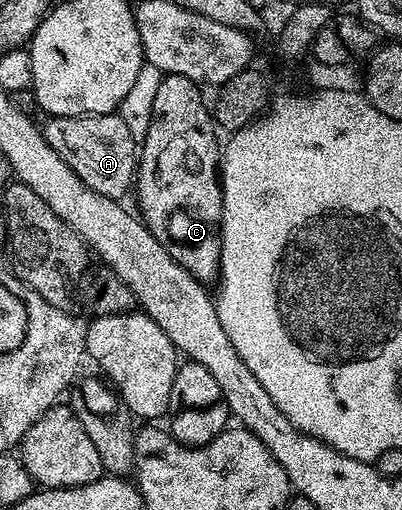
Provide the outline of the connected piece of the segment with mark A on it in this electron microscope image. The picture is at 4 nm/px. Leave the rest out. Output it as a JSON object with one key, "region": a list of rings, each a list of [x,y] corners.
{"region":[[[116,112],[88,113],[85,117],[49,117],[46,122],[43,125],[43,132],[47,143],[63,158],[67,167],[71,167],[71,171],[75,171],[75,175],[79,175],[79,179],[87,183],[87,187],[91,187],[99,195],[114,199],[124,198],[124,193],[134,188],[139,143],[131,135],[127,123],[123,123],[123,119]]]}

